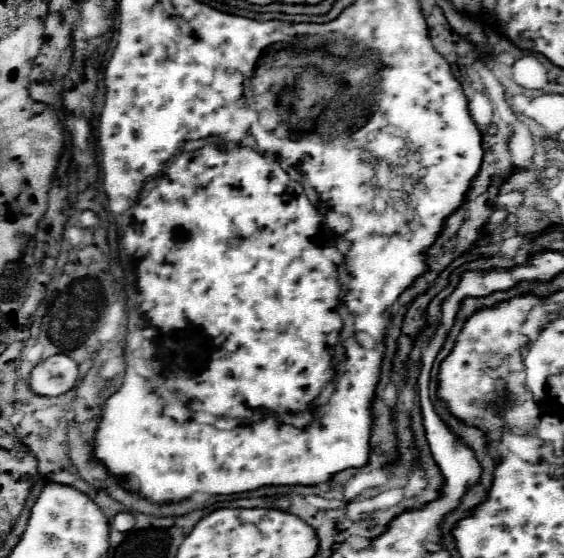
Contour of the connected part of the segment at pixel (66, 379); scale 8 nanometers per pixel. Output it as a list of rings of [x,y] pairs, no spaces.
[[[65,354],[51,356],[37,364],[29,376],[29,388],[39,396],[61,396],[77,382],[77,364]]]

